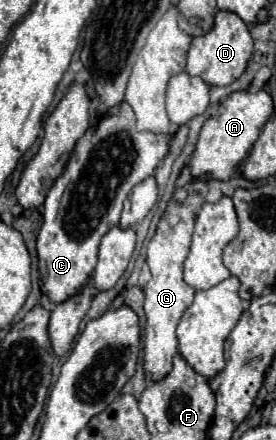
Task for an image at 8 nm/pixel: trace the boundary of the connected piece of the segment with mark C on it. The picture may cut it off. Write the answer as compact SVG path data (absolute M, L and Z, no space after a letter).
M125 102L113 108L109 116L101 118L97 126L79 140L65 172L57 178L45 198L43 226L37 236L39 272L53 304L63 304L81 292L91 274L99 292L111 290L125 274L135 250L135 232L133 228L121 230L117 222L129 190L153 176L159 162L165 158L169 150L165 140L167 136L163 134L139 132L135 128L133 110Z

